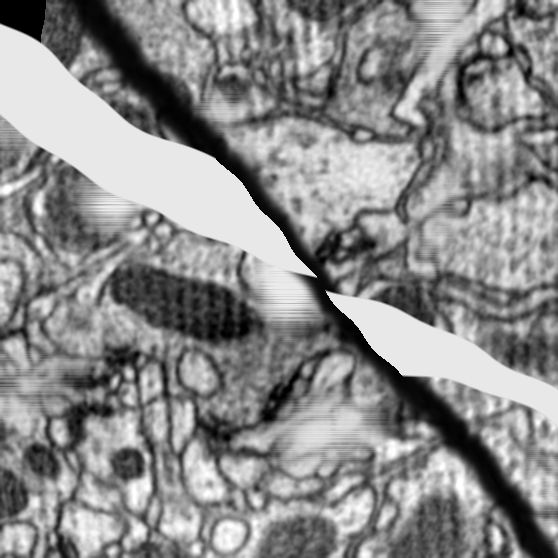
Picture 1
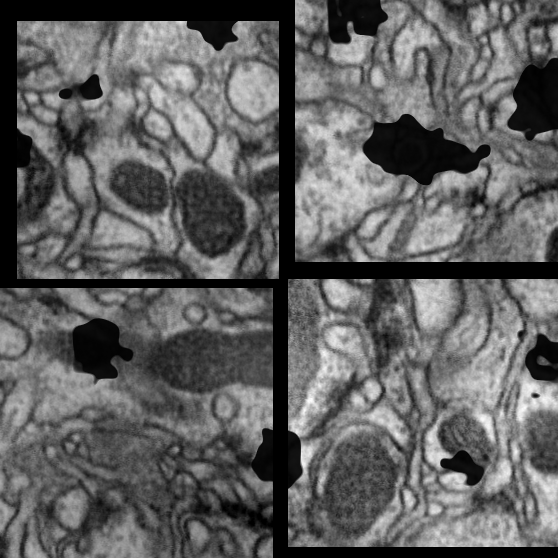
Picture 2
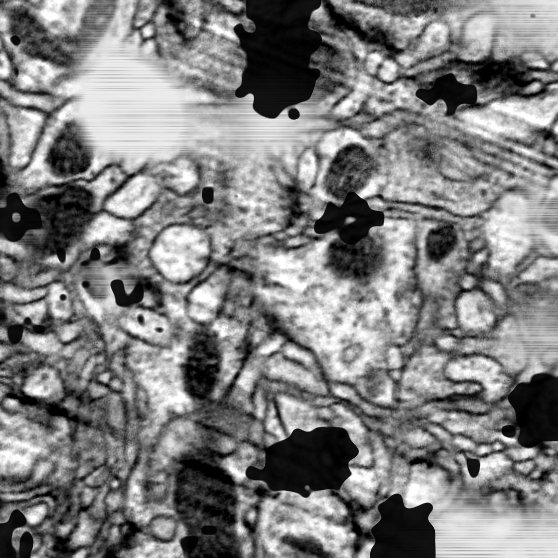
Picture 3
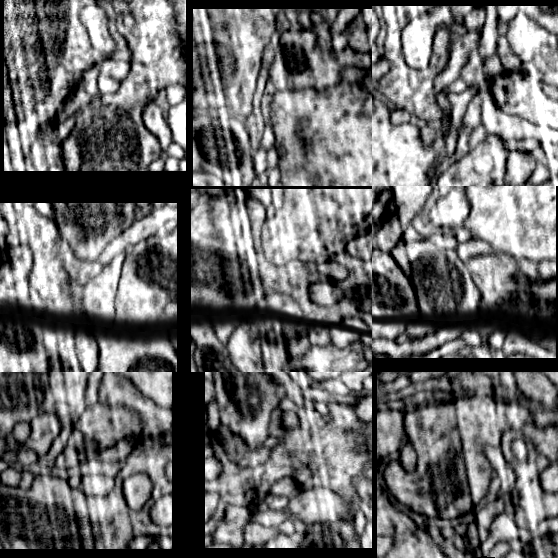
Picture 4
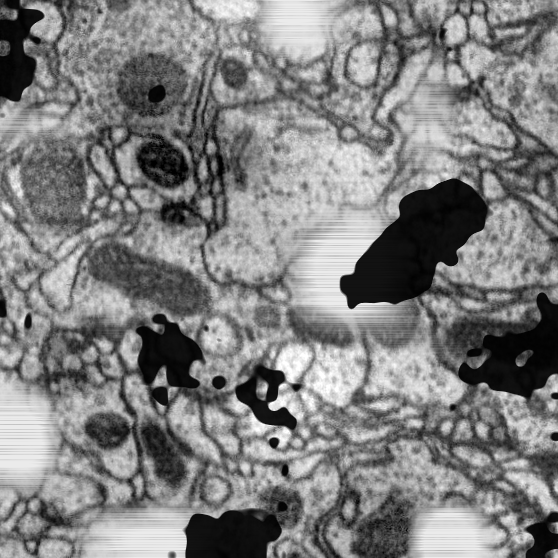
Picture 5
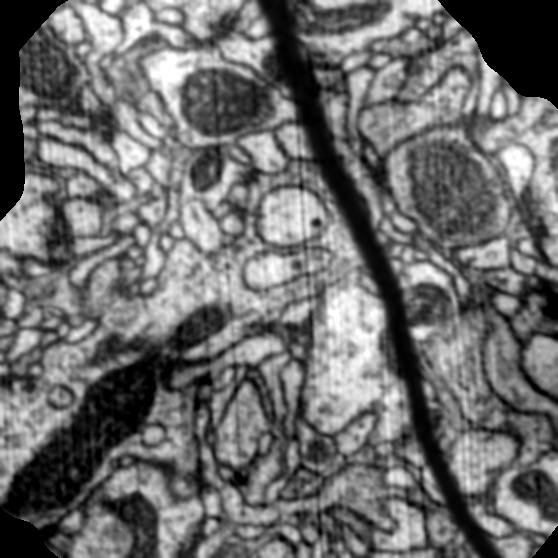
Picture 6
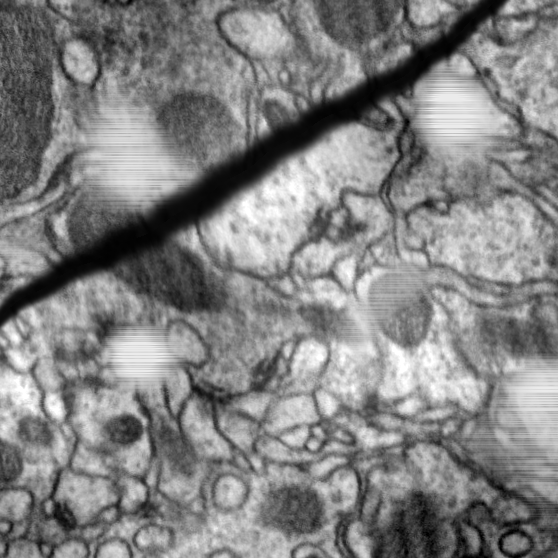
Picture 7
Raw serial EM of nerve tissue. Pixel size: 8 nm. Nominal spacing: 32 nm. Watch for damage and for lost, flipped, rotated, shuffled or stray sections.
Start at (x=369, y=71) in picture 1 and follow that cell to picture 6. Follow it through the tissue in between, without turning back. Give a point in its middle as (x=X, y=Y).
(x=409, y=535)

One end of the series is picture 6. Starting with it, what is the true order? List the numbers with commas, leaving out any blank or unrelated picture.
6, 2, 3, 4, 5, 7, 1

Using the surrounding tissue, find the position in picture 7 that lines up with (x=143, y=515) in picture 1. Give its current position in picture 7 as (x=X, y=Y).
(x=142, y=475)

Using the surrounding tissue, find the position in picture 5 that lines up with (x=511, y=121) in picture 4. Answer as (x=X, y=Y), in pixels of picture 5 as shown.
(x=459, y=141)

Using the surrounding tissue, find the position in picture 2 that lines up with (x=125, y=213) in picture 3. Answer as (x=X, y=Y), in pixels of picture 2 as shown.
(x=210, y=140)

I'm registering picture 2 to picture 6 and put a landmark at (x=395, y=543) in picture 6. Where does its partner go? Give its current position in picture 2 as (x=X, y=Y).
(x=429, y=37)

